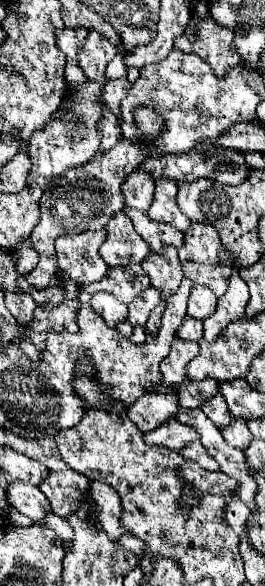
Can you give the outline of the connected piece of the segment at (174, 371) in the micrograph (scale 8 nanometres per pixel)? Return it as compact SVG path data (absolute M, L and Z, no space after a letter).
M175 338L167 358L161 362L163 384L165 386L177 386L177 384L185 382L187 362L191 362L191 358L195 358L195 354L199 354L199 344Z

